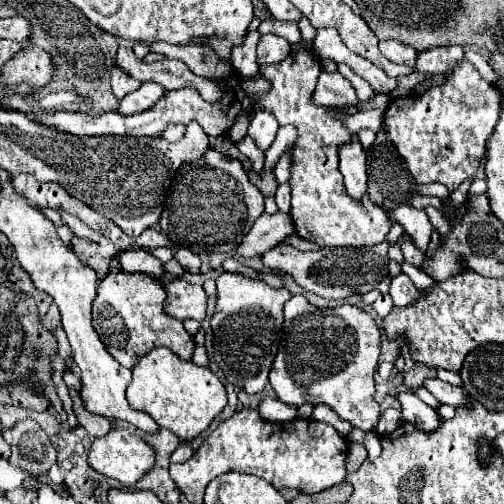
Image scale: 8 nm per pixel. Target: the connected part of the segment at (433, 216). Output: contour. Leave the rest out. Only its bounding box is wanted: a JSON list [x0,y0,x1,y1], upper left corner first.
[425,207,450,239]

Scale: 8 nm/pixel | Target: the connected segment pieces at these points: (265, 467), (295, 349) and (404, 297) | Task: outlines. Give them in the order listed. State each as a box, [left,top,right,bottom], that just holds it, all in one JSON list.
[[170,407,348,503],[270,295,382,431],[390,275,426,307]]

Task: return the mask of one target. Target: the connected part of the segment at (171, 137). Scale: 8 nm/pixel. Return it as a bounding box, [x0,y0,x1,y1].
[160,123,186,143]

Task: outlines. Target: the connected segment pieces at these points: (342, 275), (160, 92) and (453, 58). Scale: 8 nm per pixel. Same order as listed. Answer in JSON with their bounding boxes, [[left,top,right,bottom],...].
[[262,241,388,297],[118,83,166,115],[414,46,464,75]]

